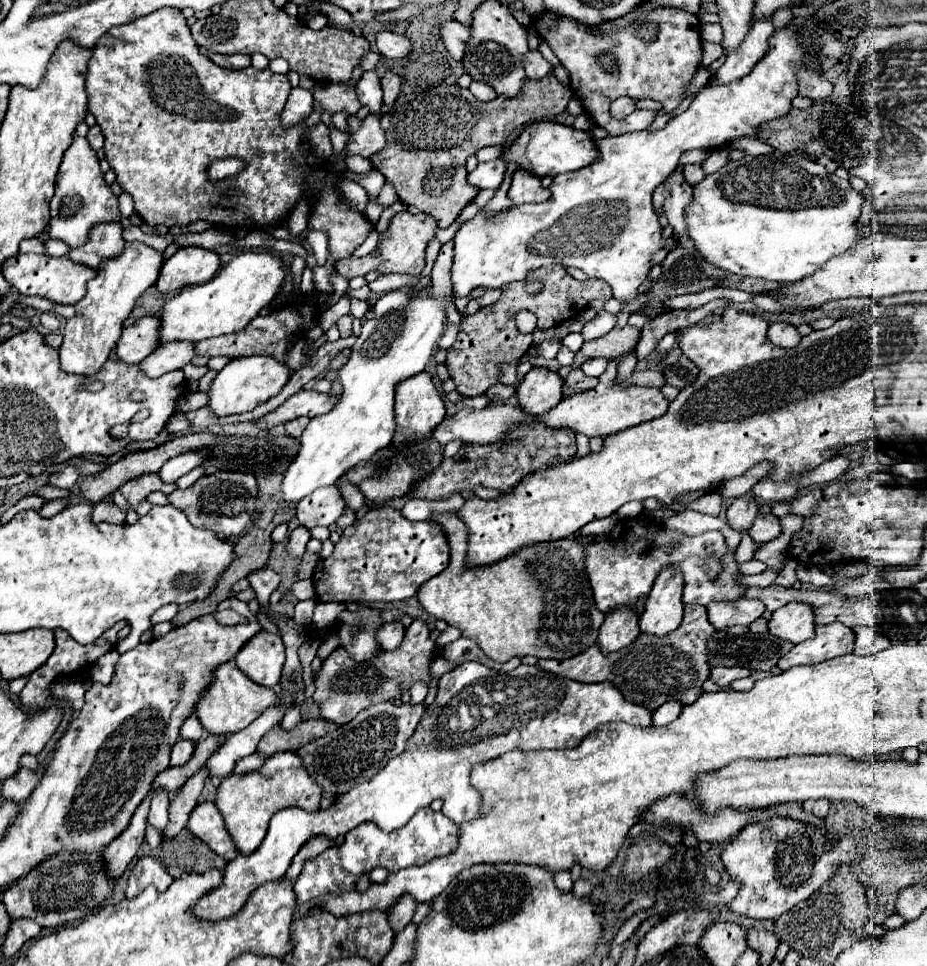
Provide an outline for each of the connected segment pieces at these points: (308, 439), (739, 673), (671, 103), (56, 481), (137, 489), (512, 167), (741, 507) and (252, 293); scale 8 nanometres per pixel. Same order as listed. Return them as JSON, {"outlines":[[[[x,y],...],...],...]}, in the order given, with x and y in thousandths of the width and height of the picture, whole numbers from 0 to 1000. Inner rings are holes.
{"outlines":[[[[437,301],[415,303],[402,316],[402,324],[405,328],[392,334],[376,374],[364,386],[370,399],[364,419],[355,428],[338,432],[323,452],[323,469],[312,481],[303,504],[307,521],[320,521],[344,504],[361,502],[370,490],[398,477],[422,459],[426,399],[458,382],[482,330],[480,312],[467,312],[465,303],[454,305],[454,301],[448,307]]],[[[769,690],[765,701],[767,701],[778,713],[786,713],[786,709],[789,709],[793,703],[799,703],[799,701],[806,701],[806,699],[810,699],[810,695],[804,695],[804,690]]],[[[707,7],[702,11],[689,13],[683,24],[696,24],[696,22],[707,22],[713,28],[709,42],[704,42],[704,45],[691,42],[685,36],[687,28],[681,28],[681,24],[672,30],[661,30],[661,32],[648,34],[631,24],[620,22],[618,18],[601,16],[597,11],[586,11],[584,16],[577,18],[577,28],[579,28],[581,36],[586,38],[586,42],[590,42],[590,47],[603,59],[605,67],[612,69],[612,73],[616,78],[616,90],[618,90],[620,98],[629,105],[631,117],[635,117],[638,123],[646,131],[653,131],[659,140],[661,140],[661,121],[657,119],[659,105],[663,105],[668,100],[681,100],[681,102],[700,100],[704,105],[715,107],[717,115],[726,115],[737,105],[739,90],[743,88],[743,84],[748,82],[748,78],[756,65],[756,22],[752,16],[737,11],[737,9],[728,9],[728,7]]],[[[77,481],[77,483],[68,483],[66,488],[57,490],[53,500],[59,504],[66,504],[66,506],[79,506],[83,500],[83,494],[85,494],[85,486]]],[[[161,490],[161,492],[152,492],[148,496],[141,496],[137,498],[135,502],[131,502],[131,512],[139,519],[139,523],[143,527],[148,527],[150,519],[156,517],[163,508],[174,508],[174,510],[184,510],[191,502],[189,500],[176,500],[172,490]]],[[[549,169],[547,171],[547,179],[545,179],[545,185],[540,189],[540,194],[534,198],[534,204],[521,214],[521,218],[528,223],[528,225],[534,225],[538,218],[547,218],[553,214],[553,208],[547,204],[547,198],[551,194],[551,185],[553,185],[553,179],[560,175],[558,169]]],[[[810,510],[795,514],[786,527],[784,527],[784,541],[793,548],[793,550],[806,550],[812,543],[812,535],[817,535],[819,525],[817,519]]],[[[260,260],[251,264],[251,268],[238,276],[228,291],[202,297],[178,314],[178,320],[172,326],[174,355],[189,353],[191,349],[200,349],[200,353],[217,353],[260,343],[273,328],[279,326],[284,318],[288,318],[301,305],[307,287],[307,272],[288,260]]]]}

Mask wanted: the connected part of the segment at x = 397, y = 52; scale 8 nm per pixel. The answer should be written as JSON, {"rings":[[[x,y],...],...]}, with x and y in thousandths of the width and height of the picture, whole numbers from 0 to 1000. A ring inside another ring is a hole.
{"rings":[[[411,32],[407,34],[407,51],[413,59],[422,61],[435,61],[441,57],[446,45],[439,36],[430,36],[424,32]]]}

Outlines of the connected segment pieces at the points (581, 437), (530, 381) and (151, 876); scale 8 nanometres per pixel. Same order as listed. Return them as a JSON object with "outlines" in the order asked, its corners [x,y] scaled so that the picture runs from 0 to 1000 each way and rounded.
{"outlines":[[[[622,449],[621,459],[624,462],[622,469],[618,473],[607,476],[606,478],[614,478],[614,477],[617,477],[618,475],[630,473],[631,471],[634,471],[635,469],[638,469],[638,466],[635,463],[635,453],[633,451],[631,451],[630,449]]],[[[575,380],[558,401],[560,421],[569,430],[586,430],[605,415],[607,392],[586,380]]],[[[152,887],[146,898],[141,900],[139,914],[135,920],[135,929],[148,929],[156,918],[167,916],[172,922],[178,922],[187,914],[187,908],[178,902],[178,898],[165,887]]]]}

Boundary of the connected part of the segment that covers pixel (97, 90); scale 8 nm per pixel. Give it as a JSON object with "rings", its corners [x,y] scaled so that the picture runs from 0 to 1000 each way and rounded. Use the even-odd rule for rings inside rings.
{"rings":[[[174,9],[174,11],[167,11],[165,16],[156,16],[143,24],[137,24],[137,26],[131,26],[131,28],[122,28],[118,30],[107,42],[105,42],[105,49],[100,51],[100,57],[96,61],[96,71],[94,71],[94,98],[96,98],[96,115],[102,119],[105,123],[105,129],[111,134],[111,140],[113,140],[113,160],[115,160],[115,167],[120,171],[120,175],[124,175],[126,179],[126,187],[131,189],[133,198],[137,198],[143,208],[146,208],[146,218],[148,223],[154,225],[154,229],[159,233],[172,233],[172,231],[178,231],[182,235],[187,233],[204,233],[213,227],[223,227],[232,233],[243,233],[243,235],[269,235],[269,237],[275,237],[275,235],[288,235],[288,233],[303,233],[307,231],[307,227],[312,225],[314,216],[327,206],[327,202],[331,202],[331,198],[335,200],[335,225],[333,225],[333,237],[344,237],[344,239],[353,239],[355,247],[357,247],[357,264],[361,270],[366,268],[372,268],[372,266],[379,266],[381,260],[396,247],[398,239],[402,237],[402,233],[394,227],[392,220],[385,220],[381,218],[379,214],[374,214],[361,200],[361,189],[364,189],[364,179],[359,177],[357,169],[353,167],[344,167],[338,158],[335,158],[335,152],[329,144],[329,127],[323,127],[318,131],[312,131],[312,134],[305,134],[301,127],[301,119],[307,111],[307,105],[314,96],[314,86],[310,82],[310,78],[297,78],[292,76],[290,71],[275,71],[275,69],[266,69],[264,73],[243,73],[238,71],[236,67],[232,67],[223,57],[219,57],[213,49],[213,45],[208,42],[206,38],[206,32],[204,32],[204,26],[197,18],[195,11],[191,9]],[[247,160],[260,160],[260,165],[266,167],[266,175],[260,177],[256,183],[251,185],[245,185],[245,189],[223,189],[223,173],[230,165],[234,163],[247,163]]]}

